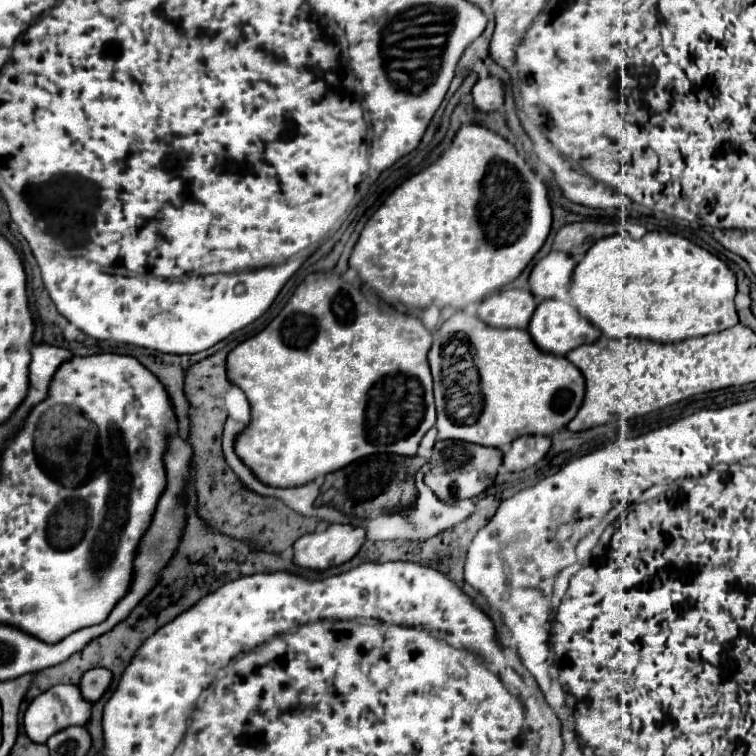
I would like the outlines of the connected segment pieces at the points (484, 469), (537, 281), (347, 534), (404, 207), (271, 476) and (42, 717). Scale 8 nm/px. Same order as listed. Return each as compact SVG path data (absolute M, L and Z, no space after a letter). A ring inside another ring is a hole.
M442 440L436 442L432 450L430 470L424 474L424 484L440 498L474 498L482 492L486 492L498 474L498 468L502 464L502 450L498 448L484 448L478 444L468 444L460 440ZM482 474L482 480L480 480Z
M550 252L546 258L536 262L530 274L530 292L538 302L558 298L568 292L576 262L572 256L560 256L560 252Z
M332 524L324 532L302 536L294 544L294 562L310 570L328 570L348 562L364 542L364 528Z
M466 124L434 164L400 184L372 214L352 250L350 268L388 304L464 310L468 304L482 302L490 292L516 280L542 248L550 226L548 190L528 162L502 136L482 126Z
M328 272L328 274L310 274L296 288L296 292L288 300L288 304L282 308L282 312L260 334L256 334L256 336L248 338L246 342L238 344L228 354L228 376L230 376L230 380L234 384L238 384L244 390L246 398L250 402L250 424L242 432L238 432L238 436L234 440L234 448L236 448L238 458L250 468L250 472L260 482L264 482L268 486L274 486L274 488L294 488L294 486L318 480L318 478L322 478L322 476L326 476L330 472L336 472L340 468L346 468L348 464L356 462L356 460L378 454L380 452L378 446L384 446L384 444L386 444L384 452L400 454L400 456L416 456L422 436L436 424L436 410L434 410L434 396L432 396L432 374L430 374L430 366L428 366L428 350L430 350L430 346L432 346L432 334L422 326L422 322L418 318L404 316L404 314L380 312L374 304L366 302L362 292L354 284L344 282L342 276L338 276L338 274L332 274L332 272Z
M58 684L36 696L24 714L24 730L32 742L46 742L52 734L70 726L86 726L92 718L92 702L84 700L76 684Z

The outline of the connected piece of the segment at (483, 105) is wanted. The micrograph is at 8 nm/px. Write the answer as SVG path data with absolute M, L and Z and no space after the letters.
M480 78L474 88L474 108L480 112L496 112L504 104L504 88L498 78Z

